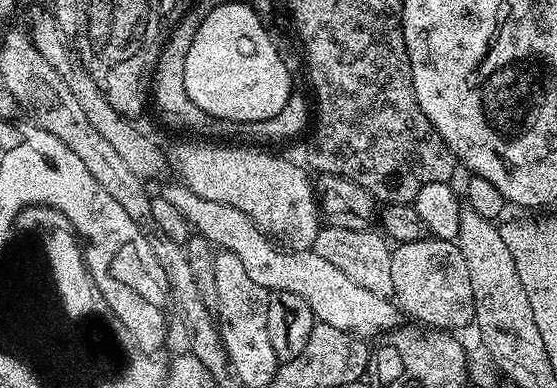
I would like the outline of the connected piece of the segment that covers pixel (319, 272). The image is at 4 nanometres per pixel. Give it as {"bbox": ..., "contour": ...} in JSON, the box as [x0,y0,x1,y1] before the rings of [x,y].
{"bbox":[158,183,402,340],"contour":[[[175,183],[162,185],[158,188],[158,194],[166,198],[166,202],[171,202],[182,213],[182,218],[186,218],[189,225],[209,243],[217,249],[238,254],[246,274],[250,274],[250,279],[258,282],[258,286],[268,289],[269,293],[298,294],[298,298],[302,298],[310,306],[312,315],[319,323],[346,330],[363,340],[370,340],[372,336],[379,337],[401,325],[402,313],[396,302],[389,297],[363,289],[358,282],[351,281],[338,266],[331,265],[326,258],[319,257],[311,249],[279,252],[271,244],[273,241],[257,228],[250,217],[242,214],[242,210],[202,198],[184,183]]]}

